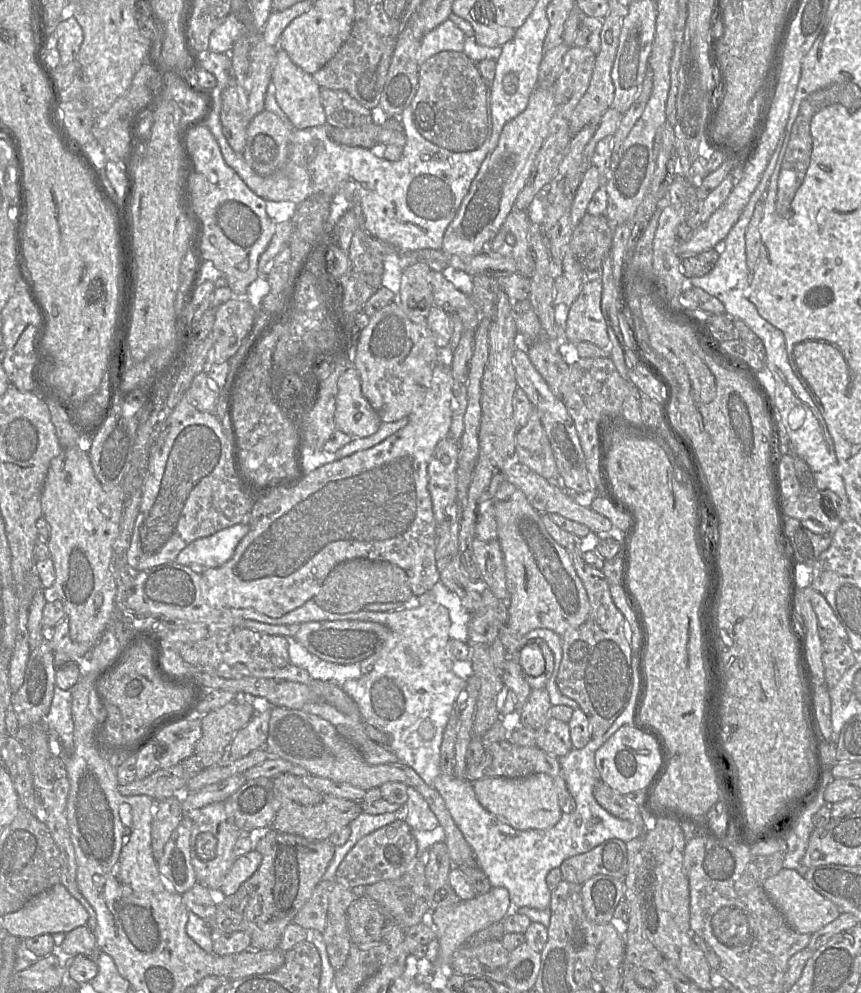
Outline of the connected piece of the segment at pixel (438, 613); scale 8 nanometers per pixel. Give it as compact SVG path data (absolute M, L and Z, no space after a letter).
M313 599L283 615L272 618L252 608L232 608L232 615L272 625L293 625L312 621L354 620L370 621L384 625L388 629L388 638L379 651L359 662L361 676L350 679L341 685L342 689L356 702L364 722L386 733L389 737L388 749L397 756L399 762L413 768L423 781L432 786L440 771L440 746L443 733L458 699L465 693L466 681L452 670L454 660L448 653L449 630L451 621L447 608L436 602L414 609L402 609L388 612L362 610L346 614L329 612L320 607Z

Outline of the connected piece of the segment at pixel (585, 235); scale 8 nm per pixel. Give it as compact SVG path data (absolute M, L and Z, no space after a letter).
M587 212L572 231L570 248L584 271L595 271L610 254L612 240L613 228L606 216Z

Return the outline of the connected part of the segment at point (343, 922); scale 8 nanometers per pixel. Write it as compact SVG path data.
M322 880L292 921L305 930L317 930L322 934L330 963L335 971L344 966L349 954L350 935L347 927L347 909L357 897L351 888L339 884L336 880Z

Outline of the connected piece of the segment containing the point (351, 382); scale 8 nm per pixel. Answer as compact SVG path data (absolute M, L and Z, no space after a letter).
M347 368L337 383L336 429L353 439L368 437L376 433L381 420L361 390L361 380L357 369Z

